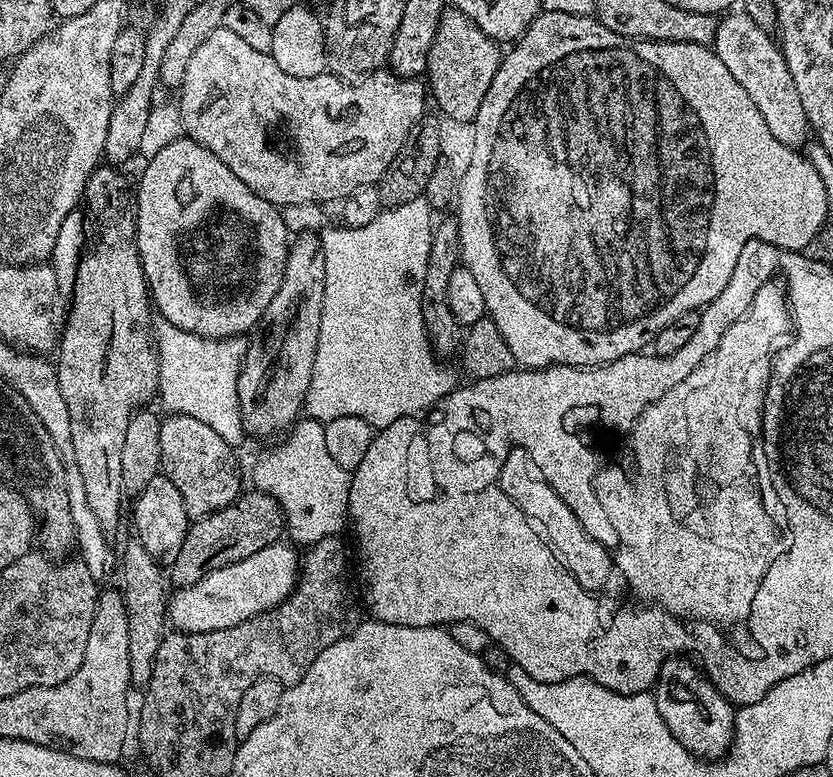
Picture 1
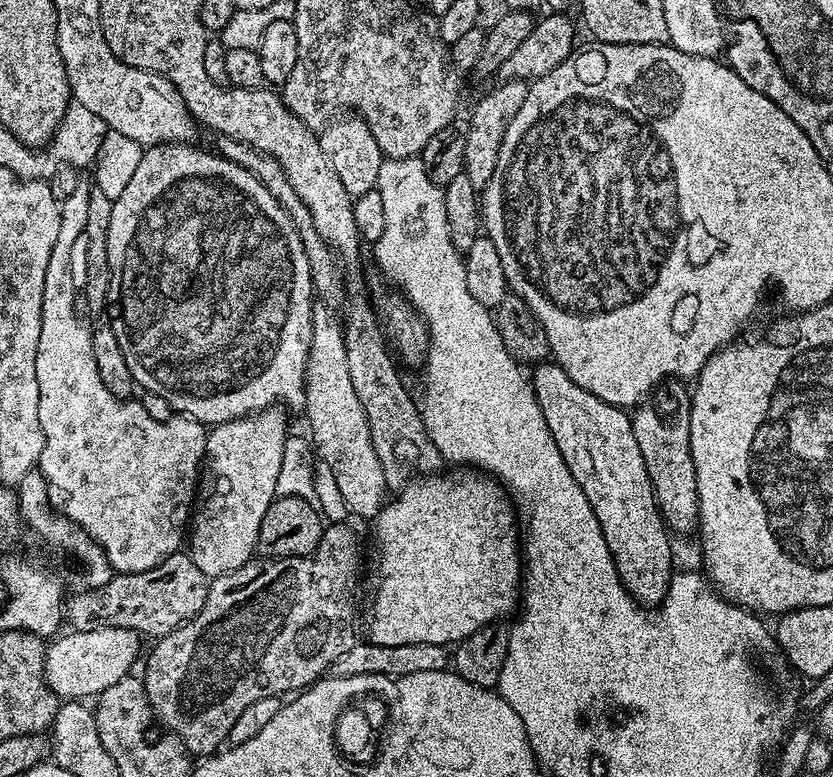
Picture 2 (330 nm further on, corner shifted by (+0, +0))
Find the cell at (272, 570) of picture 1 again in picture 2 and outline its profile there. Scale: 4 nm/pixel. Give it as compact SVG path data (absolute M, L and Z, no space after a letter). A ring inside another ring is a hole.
M99 628L85 632L75 630L66 632L57 635L47 645L44 657L44 678L48 681L48 687L61 698L99 697L101 692L114 686L114 682L129 675L135 669L132 667L135 666L136 659L138 659L137 664L141 659L141 633L129 628Z

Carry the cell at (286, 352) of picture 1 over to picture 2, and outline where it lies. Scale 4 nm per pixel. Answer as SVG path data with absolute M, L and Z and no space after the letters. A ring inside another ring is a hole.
M269 406L251 416L215 425L208 432L206 468L212 471L212 489L204 505L199 505L190 528L190 555L204 576L230 574L253 559L257 551L262 518L278 495L282 454L290 435L288 420L278 409Z

